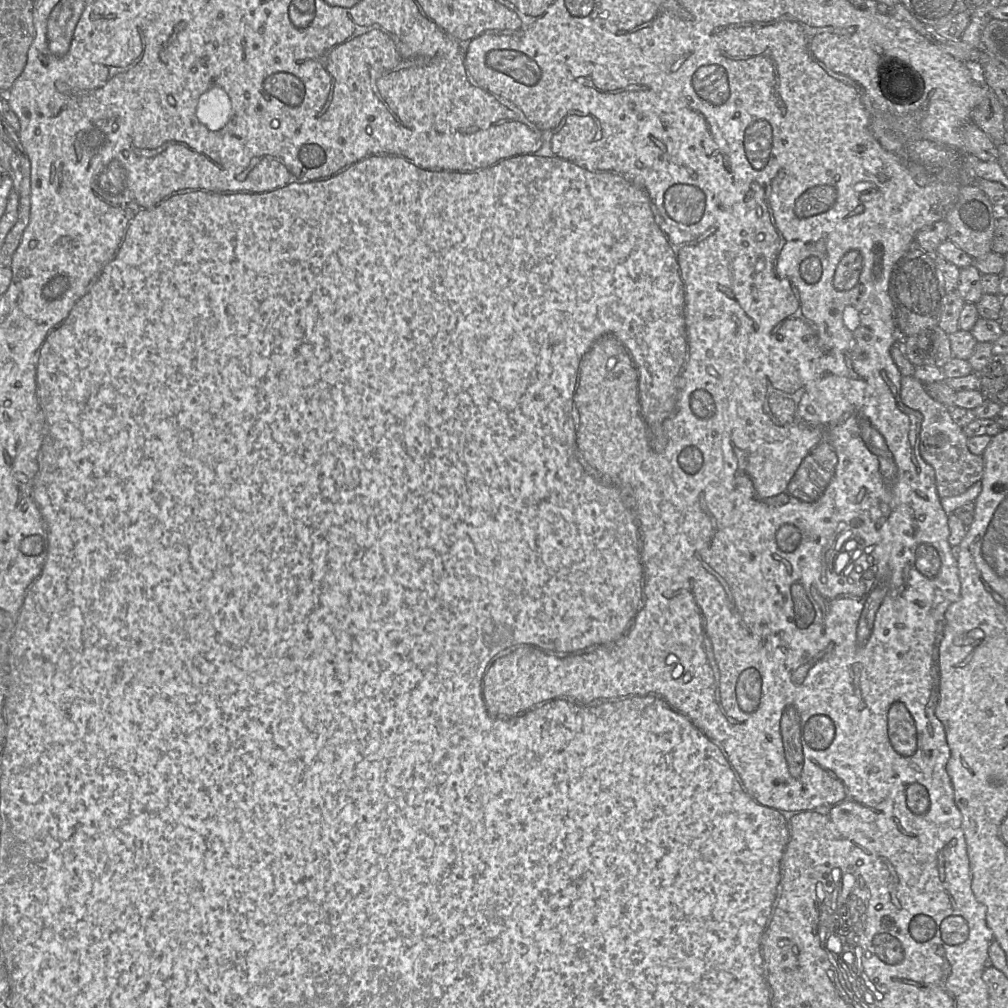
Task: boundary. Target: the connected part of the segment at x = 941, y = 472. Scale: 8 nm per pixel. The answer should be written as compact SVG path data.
M902 376L900 393L902 402L921 415L920 454L934 469L936 489L940 499L960 495L974 483L981 481L983 457L969 451L968 437L951 418L949 408L932 399L926 392L924 384L914 376Z

